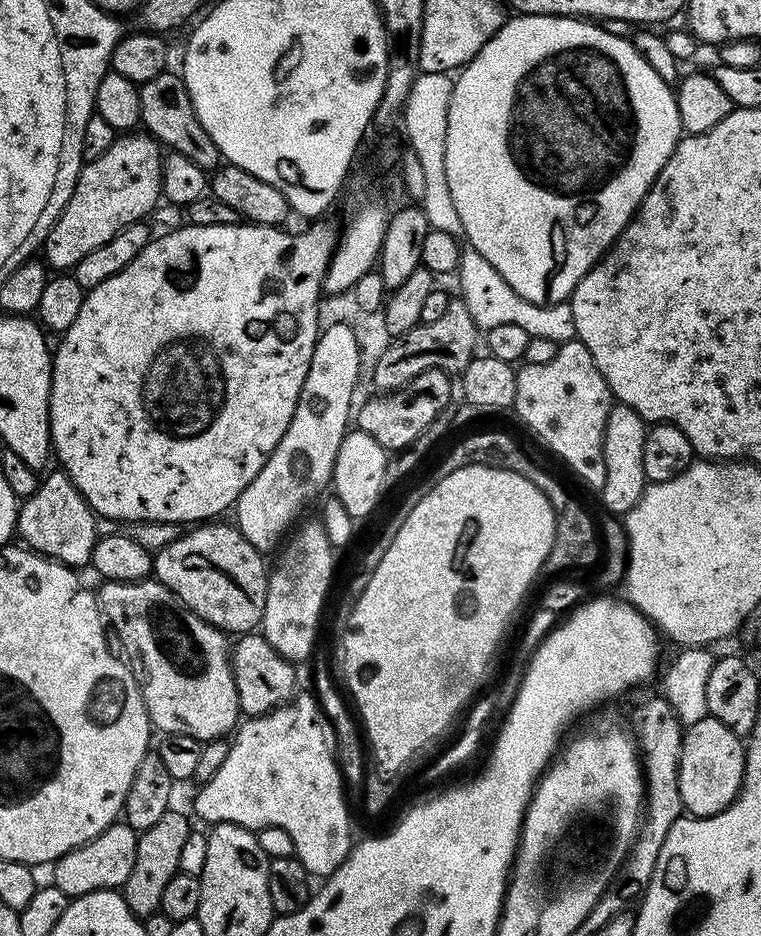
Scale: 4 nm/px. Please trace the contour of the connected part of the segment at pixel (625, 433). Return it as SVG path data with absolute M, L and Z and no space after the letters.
M617 403L606 418L606 430L602 450L606 478L604 485L598 489L598 496L608 512L613 512L617 518L623 517L640 501L646 487L646 477L642 470L642 445L646 442L648 428L646 422L634 410L622 403Z

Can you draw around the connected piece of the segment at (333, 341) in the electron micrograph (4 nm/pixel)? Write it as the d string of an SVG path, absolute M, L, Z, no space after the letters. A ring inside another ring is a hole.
M335 324L316 337L310 370L306 370L294 418L290 418L282 442L278 442L258 478L246 486L234 505L235 527L261 554L268 554L276 543L279 545L297 523L296 515L324 487L329 487L338 450L350 428L350 396L358 383L361 383L358 341L348 324Z

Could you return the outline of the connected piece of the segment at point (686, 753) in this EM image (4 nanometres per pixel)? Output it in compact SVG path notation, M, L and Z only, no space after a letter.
M707 714L701 715L701 720L696 720L692 725L684 728L682 750L678 762L678 794L683 811L692 818L713 816L726 810L740 794L740 784L744 781L744 754L745 741L730 726L722 726L714 717Z

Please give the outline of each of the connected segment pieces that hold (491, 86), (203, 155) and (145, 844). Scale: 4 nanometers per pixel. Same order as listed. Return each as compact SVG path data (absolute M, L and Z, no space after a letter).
M516 14L513 17L513 20L512 17L505 19L501 28L485 42L485 45L478 50L476 56L464 65L459 73L461 76L457 75L455 77L452 85L452 97L450 98L448 129L446 130L446 182L450 182L450 195L454 197L454 207L457 208L458 215L462 218L464 236L470 247L478 250L478 254L482 254L482 258L486 258L486 262L490 262L490 266L494 266L494 270L498 270L498 274L502 274L502 278L506 278L508 285L522 298L526 298L535 304L563 304L571 297L572 291L576 289L580 279L612 247L612 243L616 241L616 235L628 225L628 221L631 220L632 215L639 208L644 196L650 190L650 186L658 178L662 166L666 166L670 154L676 149L676 143L682 139L678 106L676 105L673 89L661 76L654 74L654 70L650 70L650 62L646 62L646 58L642 58L642 54L638 54L638 50L632 45L631 39L608 34L606 30L601 28L599 23L589 22L587 19L575 16L526 16Z
M165 70L158 74L157 77L150 78L149 81L139 85L140 97L142 98L142 114L140 115L140 124L145 128L147 135L152 136L160 141L165 149L171 150L179 156L184 156L190 162L194 162L198 167L205 170L215 170L221 167L222 157L214 138L206 134L198 114L194 110L194 102L190 98L190 90L186 86L183 75L179 71Z
M169 810L150 826L150 830L139 833L136 837L136 857L134 866L130 870L130 878L122 886L122 895L126 906L141 918L155 916L160 911L162 894L166 882L174 878L174 874L181 871L180 859L184 856L184 847L188 844L188 820L182 813Z

